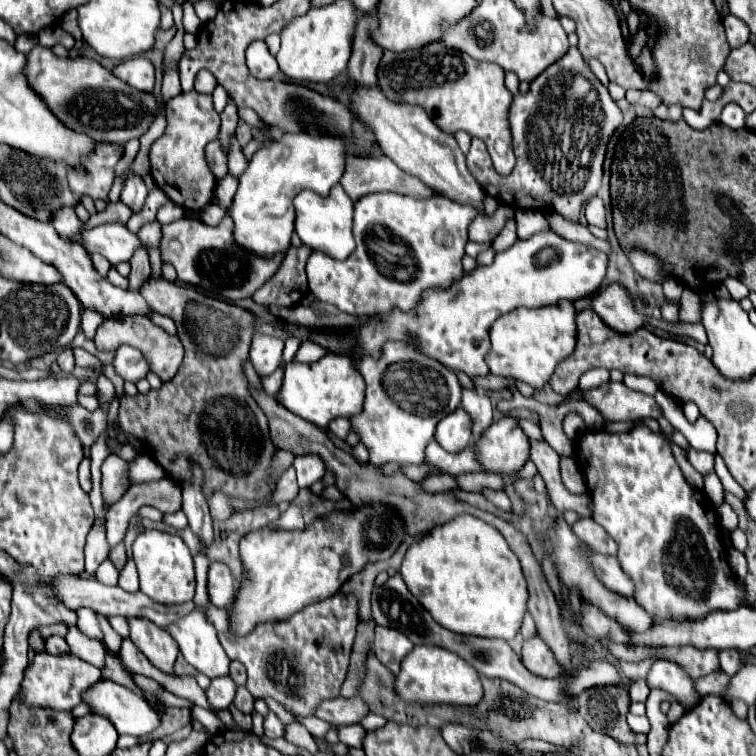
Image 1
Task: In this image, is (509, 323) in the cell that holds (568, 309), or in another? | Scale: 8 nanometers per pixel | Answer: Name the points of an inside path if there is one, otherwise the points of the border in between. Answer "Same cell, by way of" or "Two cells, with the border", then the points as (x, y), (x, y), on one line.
Same cell, by way of (527, 325)

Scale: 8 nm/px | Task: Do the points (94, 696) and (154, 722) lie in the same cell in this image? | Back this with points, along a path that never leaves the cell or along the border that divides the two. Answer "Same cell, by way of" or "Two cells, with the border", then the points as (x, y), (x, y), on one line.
Same cell, by way of (124, 713)

